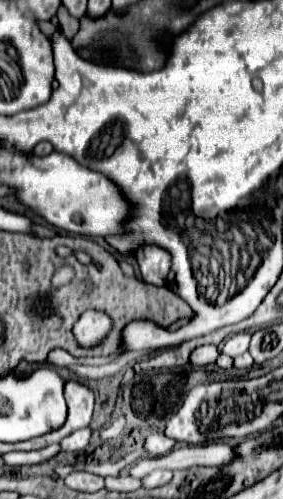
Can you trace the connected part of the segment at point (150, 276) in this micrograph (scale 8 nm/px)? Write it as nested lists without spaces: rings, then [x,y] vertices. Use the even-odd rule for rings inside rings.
[[[143,244],[137,248],[135,258],[141,268],[141,276],[145,282],[163,286],[167,280],[167,274],[171,270],[171,254],[165,248],[153,246],[153,244]]]

